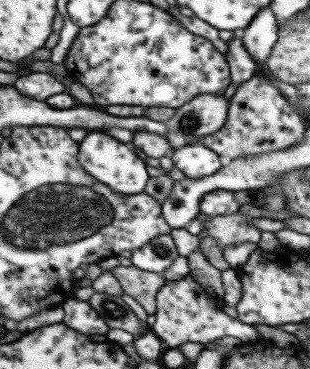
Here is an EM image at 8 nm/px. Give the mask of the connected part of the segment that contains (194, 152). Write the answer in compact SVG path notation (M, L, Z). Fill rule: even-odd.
M195 143L195 146L183 146L171 152L169 156L176 168L187 178L203 178L217 172L224 161L215 152Z

